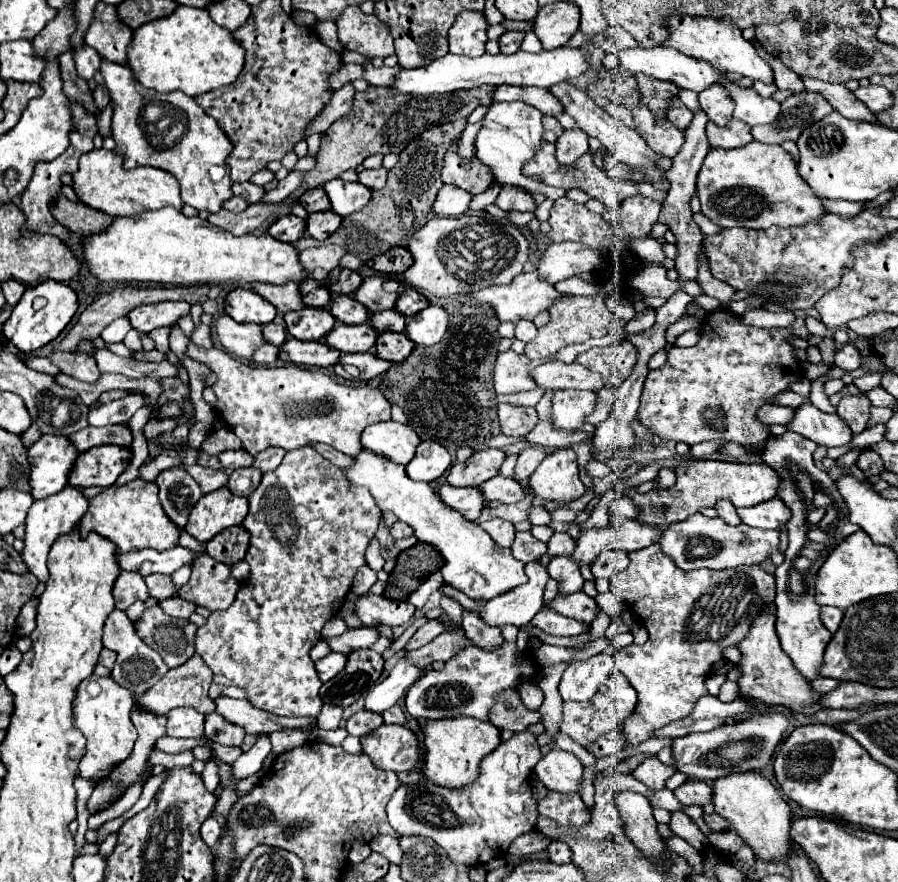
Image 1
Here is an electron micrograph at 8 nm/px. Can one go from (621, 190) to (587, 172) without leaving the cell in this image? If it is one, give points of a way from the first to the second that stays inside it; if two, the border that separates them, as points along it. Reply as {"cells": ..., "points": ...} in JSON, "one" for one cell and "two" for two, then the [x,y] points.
{"cells":"one","points":[[604,182]]}

